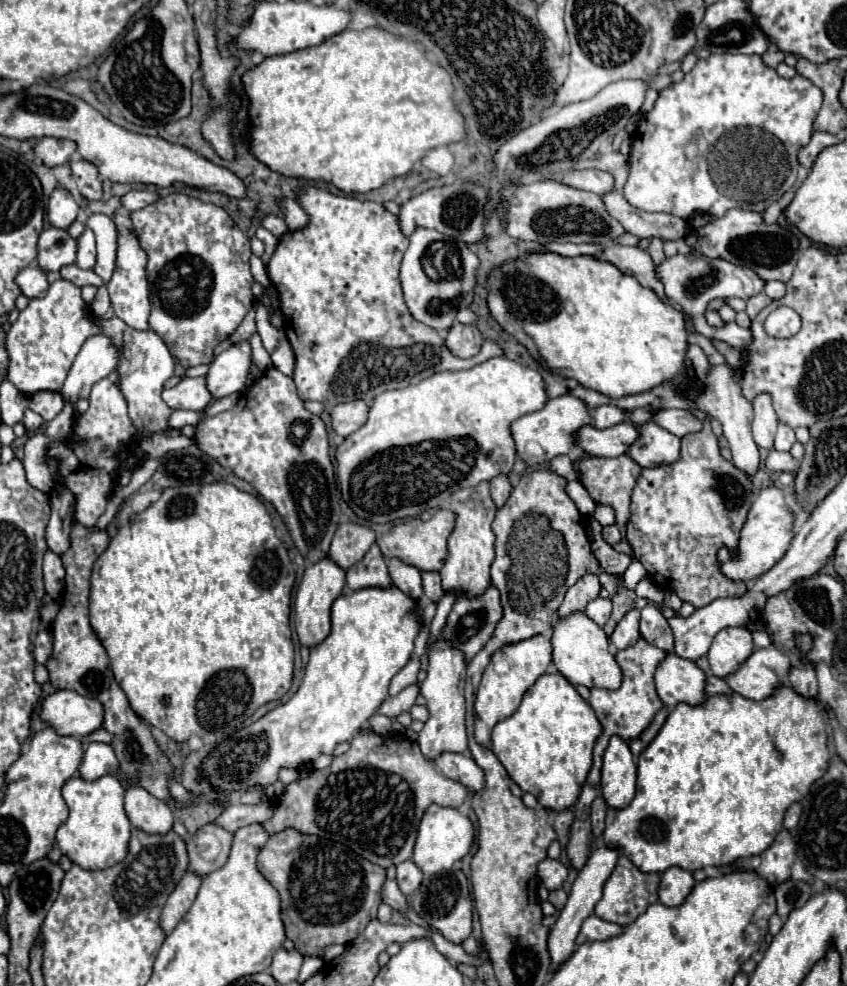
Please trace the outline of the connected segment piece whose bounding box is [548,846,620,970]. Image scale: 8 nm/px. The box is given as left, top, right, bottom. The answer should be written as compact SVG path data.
M600 846L592 852L590 860L586 862L586 866L578 872L578 878L572 886L572 892L568 896L568 902L564 906L564 910L560 912L560 918L556 920L556 924L552 926L550 930L550 936L548 936L548 950L550 950L550 956L552 956L552 968L556 970L560 966L560 962L568 960L574 952L574 942L576 942L576 936L580 932L580 926L582 922L594 912L594 906L596 902L602 898L602 886L604 882L608 880L608 876L612 874L614 866L616 866L616 860L618 860L618 850L612 850L612 848L606 848L606 846Z

